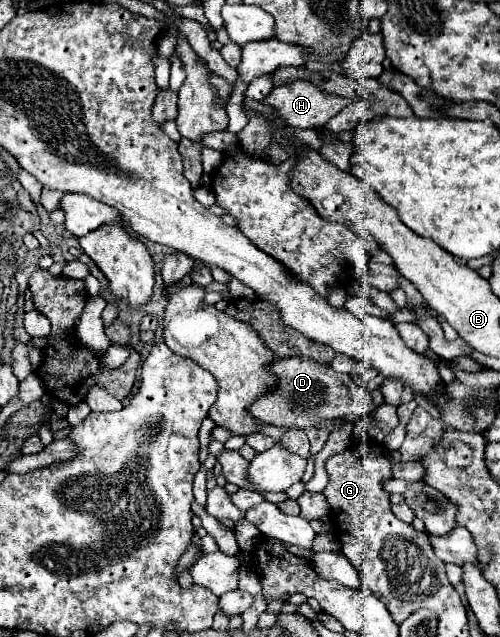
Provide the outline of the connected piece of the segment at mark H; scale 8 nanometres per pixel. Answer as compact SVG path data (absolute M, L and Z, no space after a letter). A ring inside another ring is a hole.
M307 80L275 86L263 104L271 106L293 128L321 128L349 104L347 98L323 92Z

